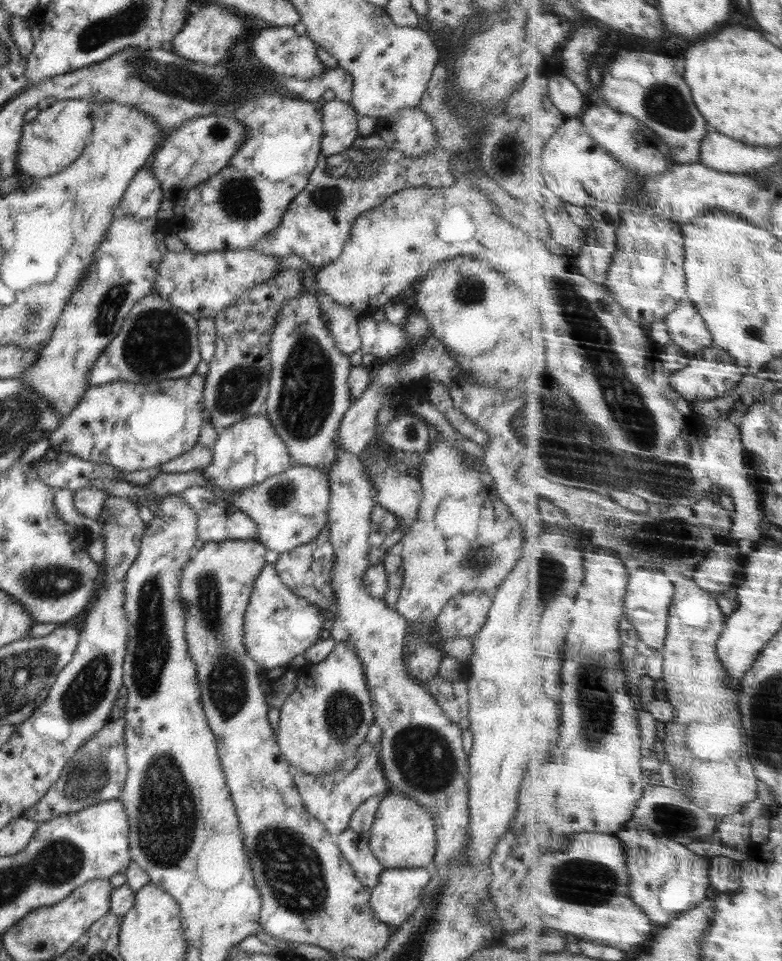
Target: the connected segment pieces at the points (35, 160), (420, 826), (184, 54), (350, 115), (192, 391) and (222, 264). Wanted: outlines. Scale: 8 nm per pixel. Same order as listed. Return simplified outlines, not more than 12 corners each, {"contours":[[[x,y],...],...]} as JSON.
{"contours":[[[62,100],[22,127],[19,173],[70,166],[92,137],[91,103]],[[390,790],[368,847],[384,868],[432,868],[436,823]],[[224,4],[190,13],[171,51],[218,64],[248,25]],[[337,99],[321,113],[321,154],[346,152],[358,138],[360,116]],[[205,377],[89,386],[58,452],[125,473],[197,444]],[[258,249],[166,251],[152,292],[214,318],[277,273]]]}

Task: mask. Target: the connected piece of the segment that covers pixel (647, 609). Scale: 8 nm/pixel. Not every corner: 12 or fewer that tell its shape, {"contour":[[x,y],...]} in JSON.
{"contour":[[640,568],[627,617],[644,642],[663,649],[677,594],[676,574]]}

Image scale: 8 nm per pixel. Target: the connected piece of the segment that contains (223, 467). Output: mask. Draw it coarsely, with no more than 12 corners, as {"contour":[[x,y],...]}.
{"contour":[[262,415],[220,430],[204,488],[238,492],[293,463]]}

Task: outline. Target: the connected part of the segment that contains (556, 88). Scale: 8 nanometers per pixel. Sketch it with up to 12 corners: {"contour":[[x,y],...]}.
{"contour":[[554,70],[549,96],[568,118],[586,112],[587,95]]}

